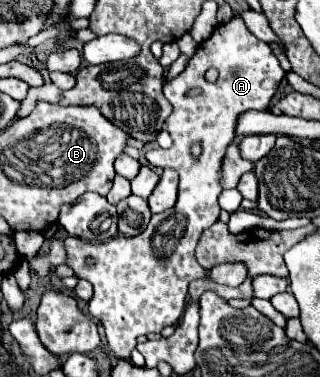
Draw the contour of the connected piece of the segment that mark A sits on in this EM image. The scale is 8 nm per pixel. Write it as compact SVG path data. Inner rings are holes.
M233 17L229 23L219 25L213 35L203 41L197 49L197 53L187 61L187 67L183 73L179 73L173 81L167 81L163 87L163 95L169 99L173 105L173 113L167 117L165 125L167 131L173 137L173 145L165 149L157 148L155 151L147 151L147 161L153 167L159 169L175 169L179 173L179 195L177 203L169 213L157 213L151 215L149 225L145 227L143 233L137 237L113 237L107 243L87 243L77 237L65 237L65 247L67 247L67 265L75 271L77 277L87 279L93 285L93 297L89 301L89 313L99 319L99 323L105 327L107 343L109 349L115 357L129 359L131 351L137 345L139 335L147 333L161 333L163 327L173 325L181 319L181 313L185 311L185 295L187 295L187 285L193 279L211 279L213 283L227 285L227 287L237 287L247 279L247 267L243 263L223 263L215 266L211 271L207 271L197 263L195 259L195 247L201 237L201 231L211 227L217 217L219 217L219 203L217 197L223 191L219 185L219 169L221 169L221 159L225 155L225 147L233 141L235 137L235 123L239 113L257 109L265 111L271 103L271 97L277 91L277 85L281 83L285 71L279 65L279 59L273 55L271 47L263 41L259 41L243 23L241 17ZM215 67L219 71L219 79L215 83L209 83L205 79L207 69ZM199 143L201 145L201 155L193 157L191 155L191 145ZM85 257L95 257L95 267L85 265Z

